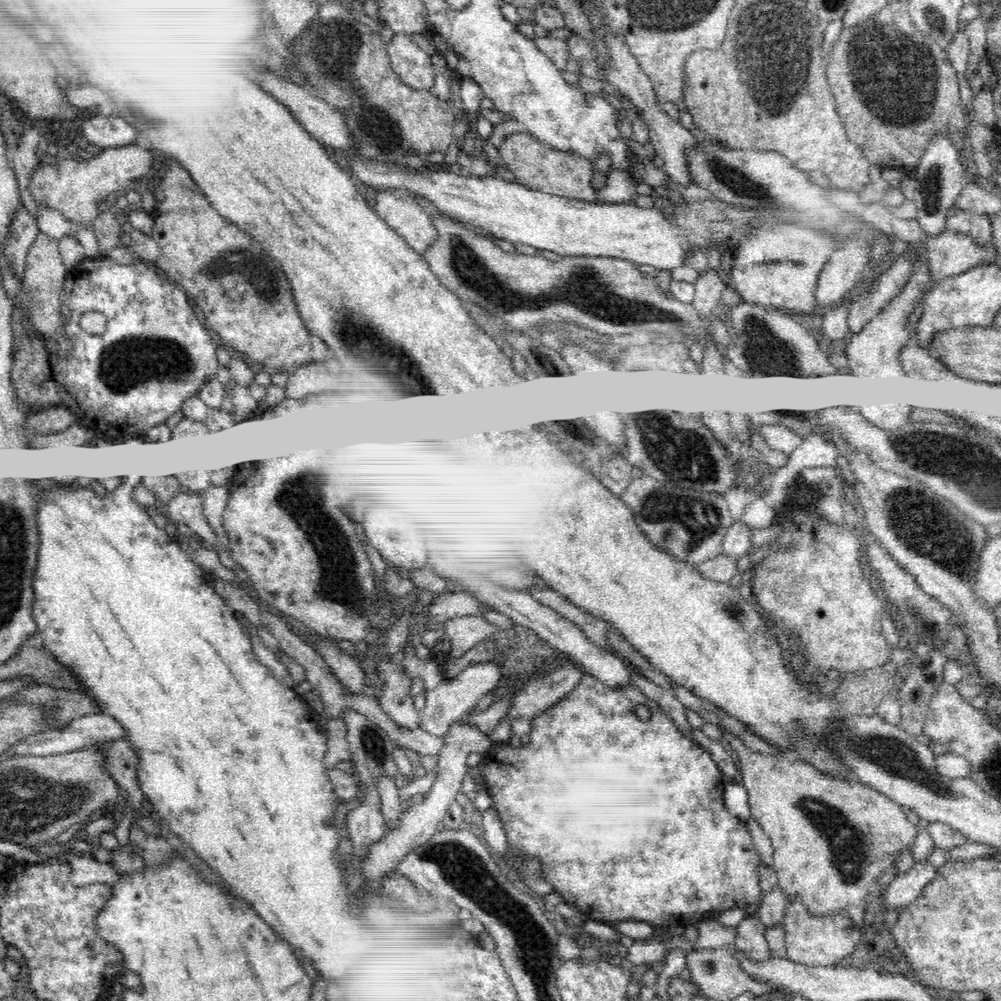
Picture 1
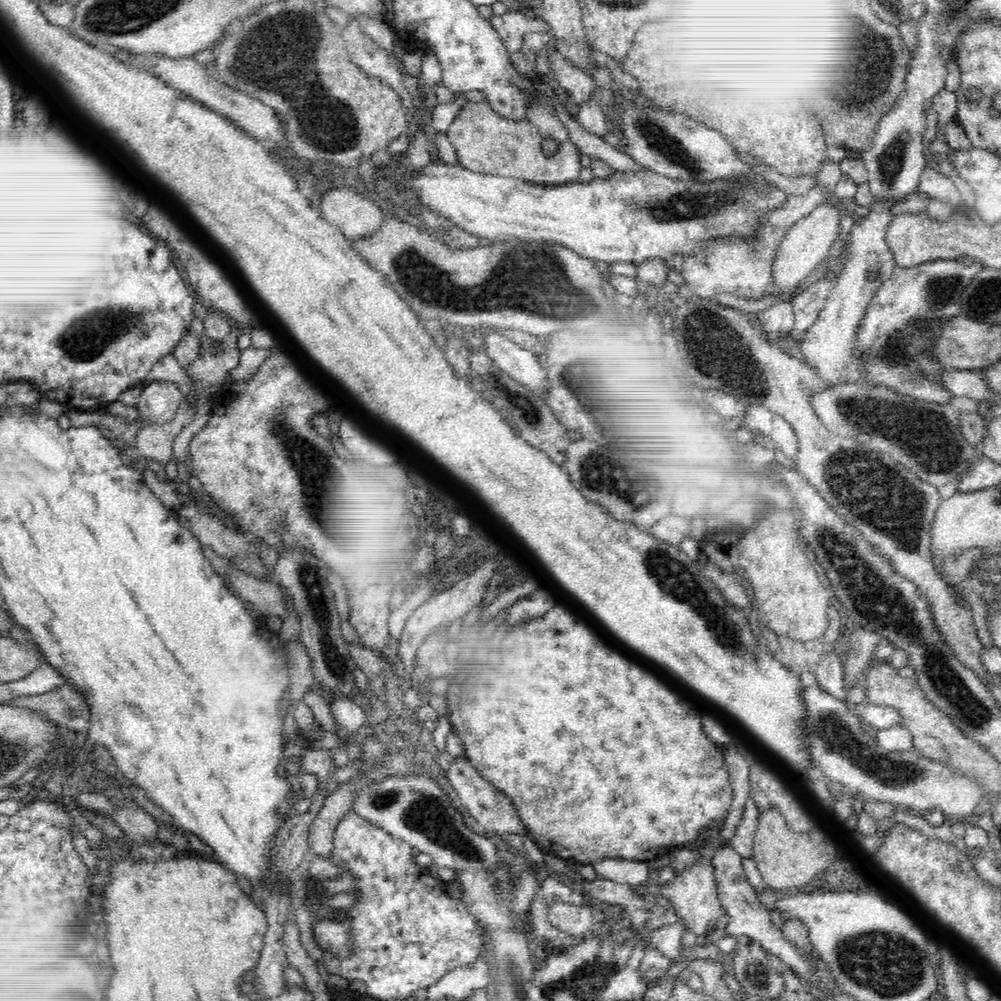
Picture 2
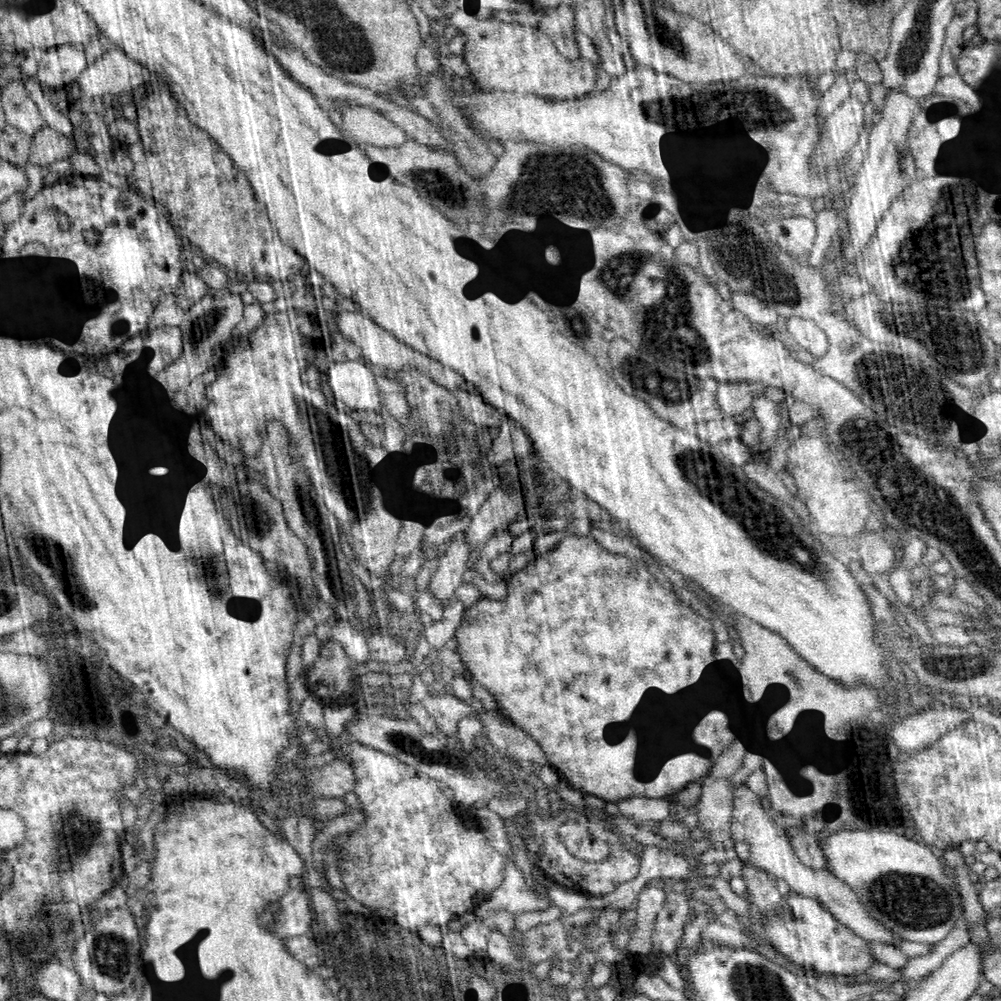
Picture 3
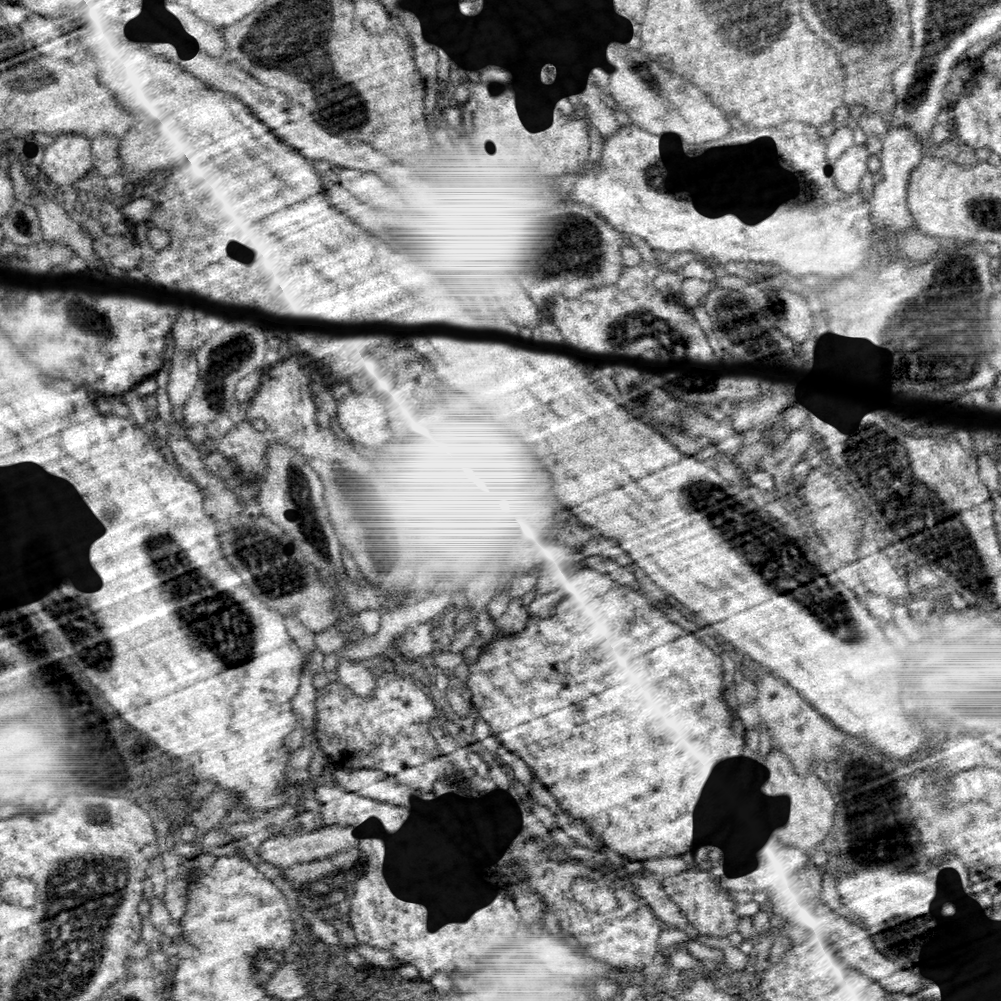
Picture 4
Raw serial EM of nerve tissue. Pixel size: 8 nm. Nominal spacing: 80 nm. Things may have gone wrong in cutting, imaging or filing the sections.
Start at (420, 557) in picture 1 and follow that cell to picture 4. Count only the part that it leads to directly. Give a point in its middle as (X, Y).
(362, 418)

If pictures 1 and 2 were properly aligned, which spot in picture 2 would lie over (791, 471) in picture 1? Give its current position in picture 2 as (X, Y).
(738, 436)

